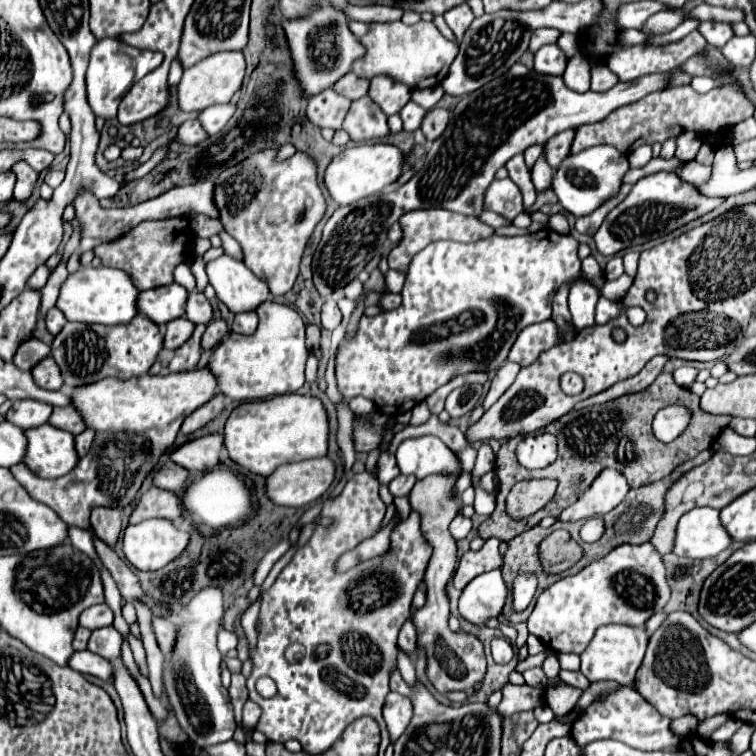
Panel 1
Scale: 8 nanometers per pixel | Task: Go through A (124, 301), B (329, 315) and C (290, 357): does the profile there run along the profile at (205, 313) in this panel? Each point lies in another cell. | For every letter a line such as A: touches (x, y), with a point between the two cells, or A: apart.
A: apart
B: apart
C: apart

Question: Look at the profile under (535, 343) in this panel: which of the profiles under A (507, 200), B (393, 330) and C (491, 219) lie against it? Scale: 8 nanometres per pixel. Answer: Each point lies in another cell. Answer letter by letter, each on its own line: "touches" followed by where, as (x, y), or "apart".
A: apart
B: touches (521, 331)
C: apart

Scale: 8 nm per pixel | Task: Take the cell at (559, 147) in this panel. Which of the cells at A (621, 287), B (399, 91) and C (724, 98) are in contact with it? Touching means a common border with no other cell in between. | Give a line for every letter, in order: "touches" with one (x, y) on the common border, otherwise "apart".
A: apart
B: apart
C: touches (572, 142)

